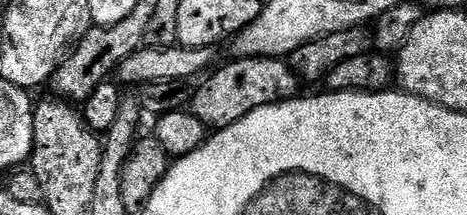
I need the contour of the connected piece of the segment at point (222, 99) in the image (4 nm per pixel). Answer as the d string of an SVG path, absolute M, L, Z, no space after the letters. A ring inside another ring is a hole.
M237 58L232 61L222 70L214 69L204 79L206 82L193 91L191 113L210 131L225 130L231 124L243 120L243 116L251 116L255 108L289 102L298 97L299 79L288 61L280 58Z

